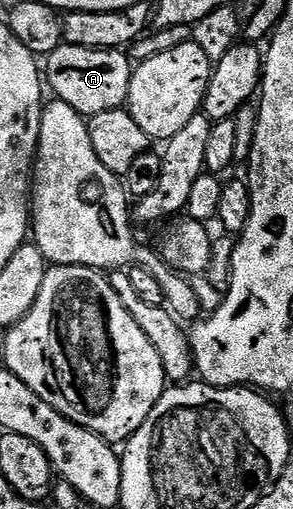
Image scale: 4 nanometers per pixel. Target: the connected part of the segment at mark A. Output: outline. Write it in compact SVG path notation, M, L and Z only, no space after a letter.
M87 46L56 48L44 62L44 78L54 89L53 97L70 104L83 116L93 116L109 110L120 110L130 96L132 62L122 50L93 50Z

